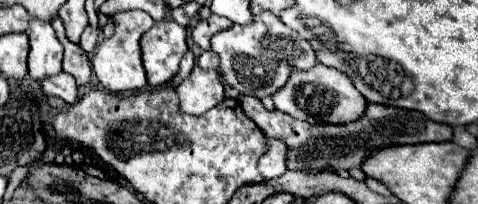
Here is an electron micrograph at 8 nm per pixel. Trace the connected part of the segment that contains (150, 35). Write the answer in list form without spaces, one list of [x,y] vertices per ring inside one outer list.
[[[156,21],[140,39],[142,49],[142,65],[146,71],[146,81],[150,87],[158,87],[168,83],[180,69],[180,59],[186,53],[186,29],[180,27],[176,21]]]

